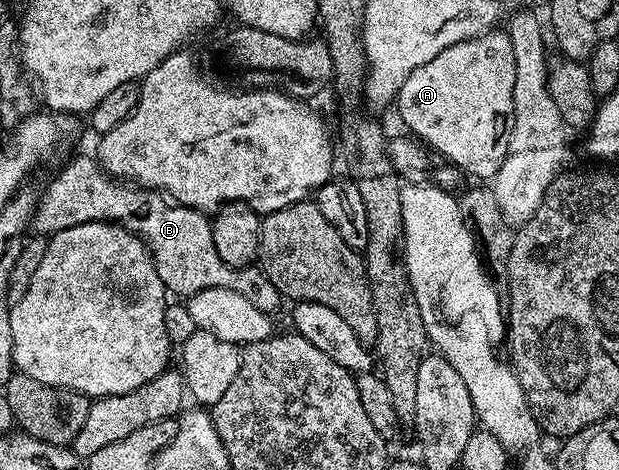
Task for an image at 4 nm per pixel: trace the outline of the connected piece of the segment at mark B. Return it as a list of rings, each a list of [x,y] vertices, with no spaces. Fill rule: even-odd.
[[[93,156],[74,157],[47,183],[42,197],[40,193],[34,206],[34,217],[30,220],[30,229],[38,235],[53,235],[89,221],[112,221],[135,233],[150,250],[150,257],[166,290],[171,294],[179,293],[182,296],[179,298],[188,299],[193,293],[212,287],[228,289],[239,284],[239,270],[231,269],[220,259],[220,255],[216,255],[216,243],[212,243],[211,218],[207,214],[171,203],[157,189],[145,189],[142,185],[111,177]]]

